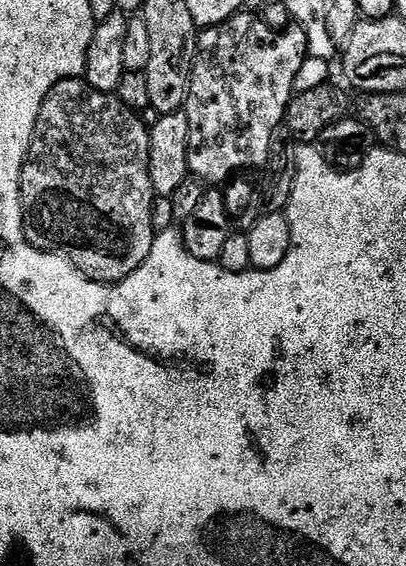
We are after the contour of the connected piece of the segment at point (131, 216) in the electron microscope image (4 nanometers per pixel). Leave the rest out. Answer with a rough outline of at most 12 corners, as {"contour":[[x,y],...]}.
{"contour":[[49,92],[21,199],[36,249],[115,285],[151,255],[150,126]]}

